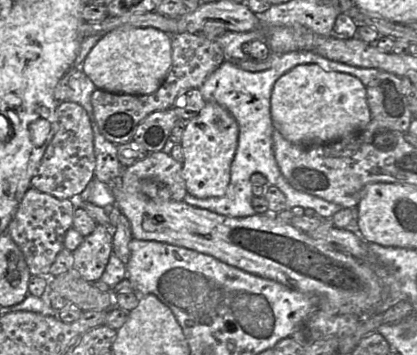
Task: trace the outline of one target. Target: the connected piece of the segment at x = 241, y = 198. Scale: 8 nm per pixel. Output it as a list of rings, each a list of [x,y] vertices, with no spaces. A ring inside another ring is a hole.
[[[311,51],[285,53],[270,68],[258,72],[243,70],[237,66],[235,61],[225,60],[209,75],[199,90],[206,102],[213,102],[225,108],[238,124],[238,144],[231,163],[230,183],[226,193],[221,197],[200,199],[187,193],[184,197],[184,202],[194,207],[207,209],[214,213],[233,218],[252,216],[256,212],[251,206],[251,199],[254,195],[252,193],[250,177],[254,173],[260,173],[266,177],[268,184],[277,187],[284,194],[288,209],[295,206],[300,206],[304,209],[312,208],[322,218],[331,218],[336,212],[342,209],[341,206],[335,203],[294,189],[280,172],[274,157],[272,141],[274,126],[270,113],[271,92],[277,79],[295,66],[301,64],[316,64],[326,71],[350,74],[358,78],[365,87],[380,72],[375,68],[362,68],[332,61]]]

